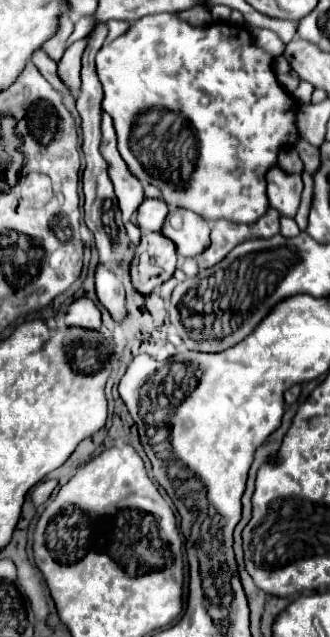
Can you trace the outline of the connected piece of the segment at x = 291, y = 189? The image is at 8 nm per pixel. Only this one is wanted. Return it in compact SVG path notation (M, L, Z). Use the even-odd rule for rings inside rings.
M278 165L266 175L268 181L268 201L282 217L294 217L300 205L302 179L298 173L286 173Z

